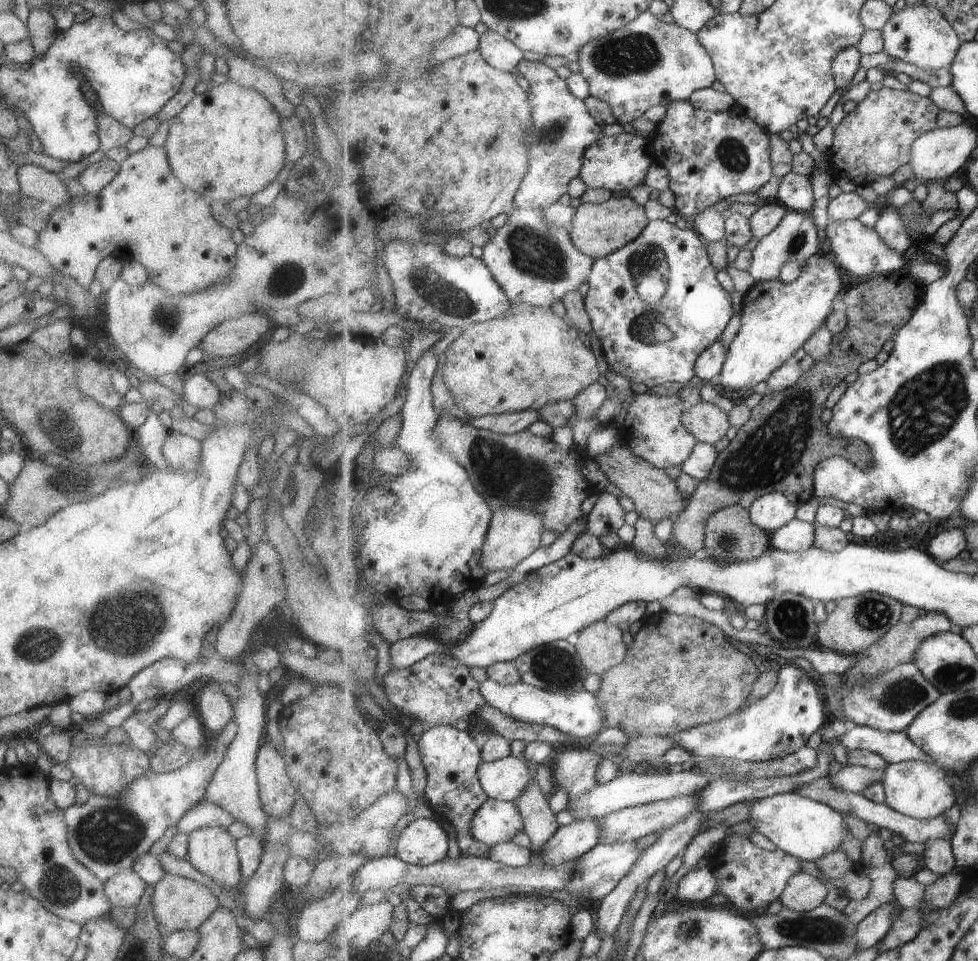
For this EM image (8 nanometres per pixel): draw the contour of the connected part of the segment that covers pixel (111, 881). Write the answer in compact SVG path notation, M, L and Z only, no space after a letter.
M132 868L117 872L104 883L107 897L113 907L138 906L147 882L144 882Z

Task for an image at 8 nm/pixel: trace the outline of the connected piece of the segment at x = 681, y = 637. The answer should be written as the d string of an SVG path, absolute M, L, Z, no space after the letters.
M661 610L646 617L634 637L633 645L623 663L605 672L599 698L608 711L609 724L622 727L632 737L642 735L673 735L712 721L721 721L740 710L753 693L755 682L761 677L760 666L753 655L738 650L721 626L703 618L679 615Z

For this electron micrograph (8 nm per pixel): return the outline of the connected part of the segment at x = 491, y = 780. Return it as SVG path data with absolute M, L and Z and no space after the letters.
M512 754L484 762L479 770L481 783L492 799L518 802L519 796L535 779L528 763Z

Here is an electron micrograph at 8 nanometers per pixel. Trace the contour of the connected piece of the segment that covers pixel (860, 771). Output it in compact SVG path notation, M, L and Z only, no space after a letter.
M846 765L832 777L837 787L850 792L863 793L871 784L883 781L887 775L886 769L873 769L862 765Z

